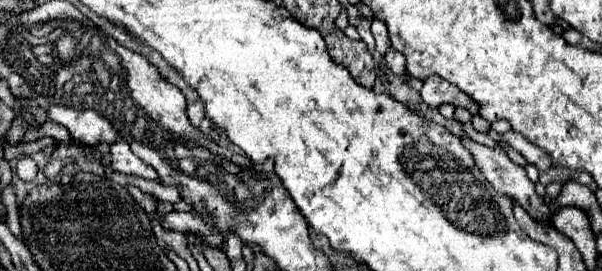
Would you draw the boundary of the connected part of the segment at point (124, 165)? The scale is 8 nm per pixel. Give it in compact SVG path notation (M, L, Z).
M116 141L110 147L110 167L116 173L124 173L124 175L136 175L136 177L146 177L146 179L158 179L154 167L146 165L140 157L136 157L130 149L130 145L126 141Z

